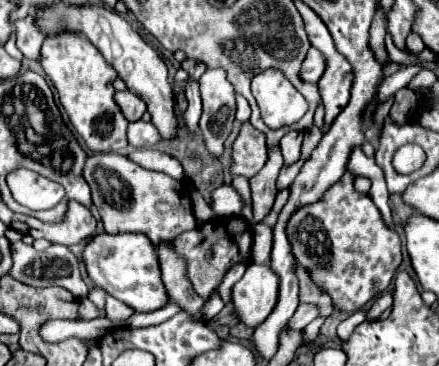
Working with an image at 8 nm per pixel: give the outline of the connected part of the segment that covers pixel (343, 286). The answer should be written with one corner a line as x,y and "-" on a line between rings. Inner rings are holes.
344,172
344,176
336,184
332,184
318,202
298,208
286,224
286,236
290,240
296,262
308,270
312,282
320,290
330,294
334,306
340,312
348,312
348,314
364,308
372,298
382,294
388,288
390,280
394,278
402,262
398,234
386,228
372,198
368,194
360,194
354,188
354,178
356,176
352,172

